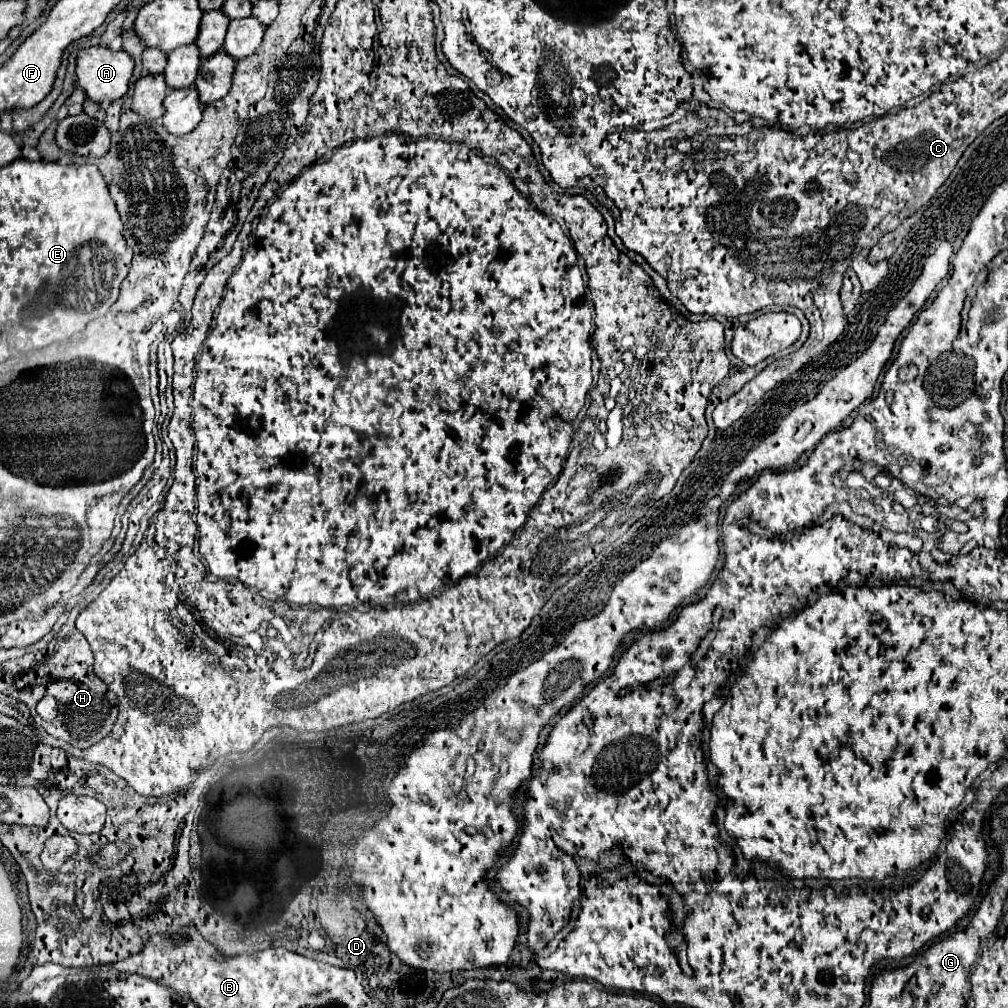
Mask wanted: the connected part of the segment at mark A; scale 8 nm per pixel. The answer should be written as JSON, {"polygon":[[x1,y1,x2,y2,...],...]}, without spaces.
{"polygon":[[89,46,77,54,77,84,93,102,113,102,129,90,135,62,125,52]]}

